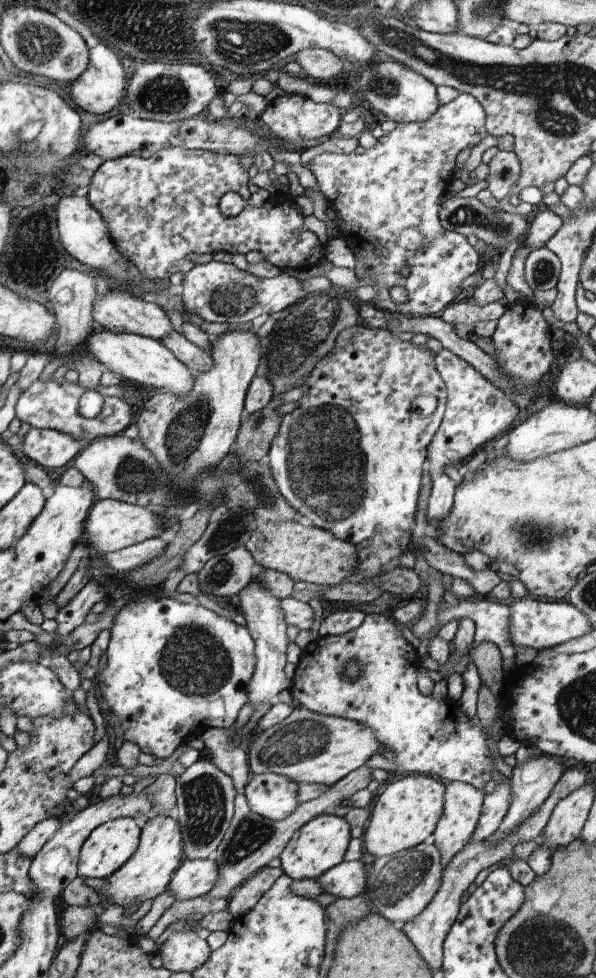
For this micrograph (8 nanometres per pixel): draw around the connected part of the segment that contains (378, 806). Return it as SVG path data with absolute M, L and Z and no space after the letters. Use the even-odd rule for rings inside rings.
M408 774L402 780L388 783L386 790L374 804L374 810L368 819L368 828L362 836L366 850L374 856L383 857L424 843L432 837L443 816L446 794L445 782L424 774Z

